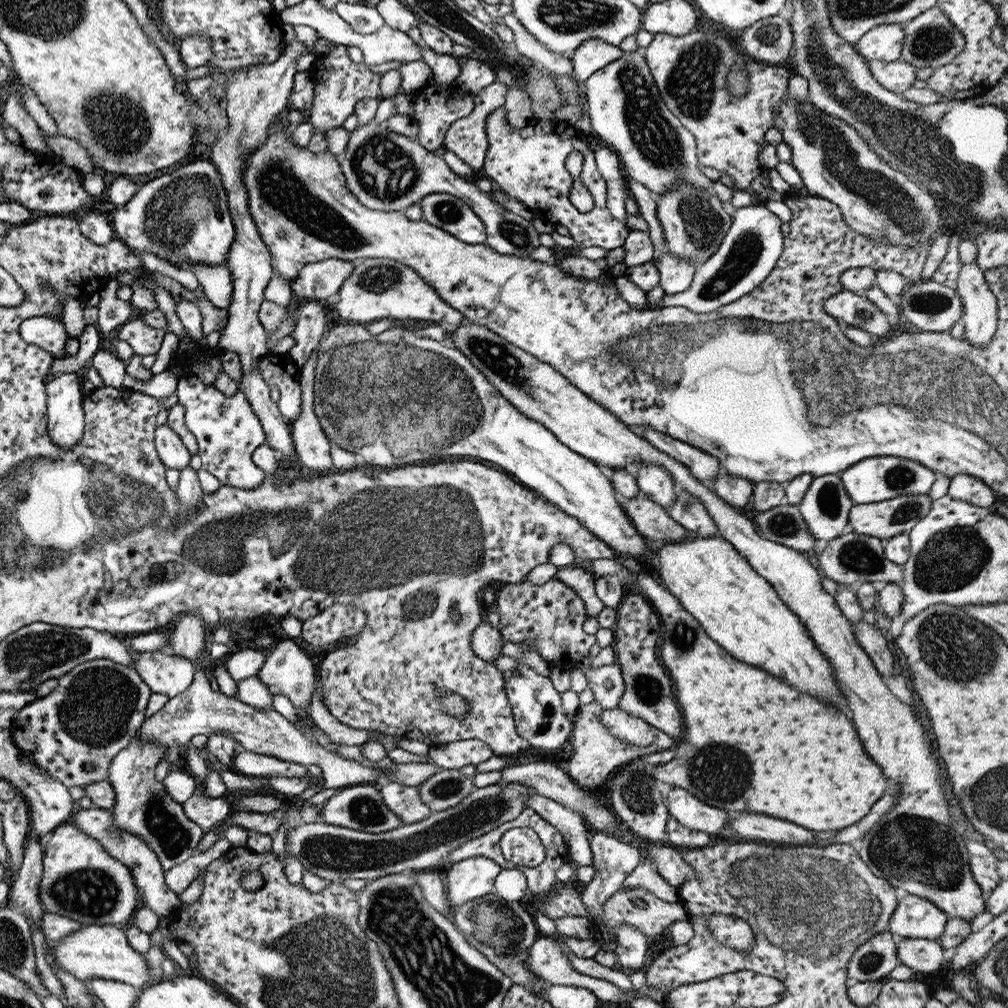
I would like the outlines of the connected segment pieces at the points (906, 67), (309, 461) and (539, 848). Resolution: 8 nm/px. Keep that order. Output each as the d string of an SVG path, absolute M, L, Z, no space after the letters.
M866 60L866 64L870 76L875 82L891 93L901 94L911 88L916 80L914 76L915 68L903 61Z
M301 408L294 421L290 421L293 449L305 471L325 472L332 468L329 457L330 442L323 434L315 412Z
M510 828L501 834L498 845L503 858L515 866L533 868L541 864L546 855L541 834L532 828Z

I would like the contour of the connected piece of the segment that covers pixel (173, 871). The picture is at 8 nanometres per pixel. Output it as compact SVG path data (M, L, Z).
M227 839L216 840L216 842L213 842L209 848L201 851L201 853L192 854L187 860L181 862L181 864L165 870L165 886L179 896L197 878L197 874L212 860L219 858L229 848L229 845L230 843Z

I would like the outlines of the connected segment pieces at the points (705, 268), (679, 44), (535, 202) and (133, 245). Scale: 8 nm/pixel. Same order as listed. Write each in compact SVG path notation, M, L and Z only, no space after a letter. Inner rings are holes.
M763 202L753 206L730 210L730 228L717 250L695 268L693 278L685 291L667 296L664 294L656 308L683 307L694 313L708 313L751 292L774 267L782 251L781 222L766 210Z
M695 28L683 36L671 36L669 34L653 34L650 43L642 50L643 58L649 68L653 83L657 88L659 97L664 106L673 114L673 117L687 129L693 136L696 143L696 158L701 166L709 166L713 170L719 170L727 174L733 180L733 189L745 189L755 176L763 174L759 166L758 155L761 148L764 148L764 134L773 126L776 120L780 103L788 94L787 84L789 72L779 66L764 65L739 55L731 49L731 46L723 37L715 31L699 31ZM741 59L745 65L748 90L739 99L728 96L724 79L729 67L735 61Z
M501 106L486 119L488 150L481 176L510 198L523 202L527 209L540 218L563 226L577 247L598 246L603 251L608 251L621 246L629 231L622 222L612 218L606 207L605 181L593 164L593 154L587 146L585 136L580 136L575 126L559 120L531 121L524 128L512 130L506 126L503 116ZM573 150L583 155L579 180L593 199L593 208L585 214L577 213L567 199L573 178L563 164L568 153Z
M205 160L145 182L123 206L117 207L111 227L135 253L149 250L180 267L195 262L224 264L234 235L219 173L215 165Z

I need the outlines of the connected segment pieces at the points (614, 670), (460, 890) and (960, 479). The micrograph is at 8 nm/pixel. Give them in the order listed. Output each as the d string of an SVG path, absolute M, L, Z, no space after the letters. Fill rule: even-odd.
M583 655L576 669L585 674L586 688L591 690L593 701L602 710L618 707L619 699L624 692L621 670L616 664L591 668L590 659L588 655Z
M471 856L440 870L448 905L446 914L449 916L454 907L467 900L492 892L500 870L493 860L485 856Z
M965 473L950 478L946 495L981 508L989 508L997 497L981 479Z

